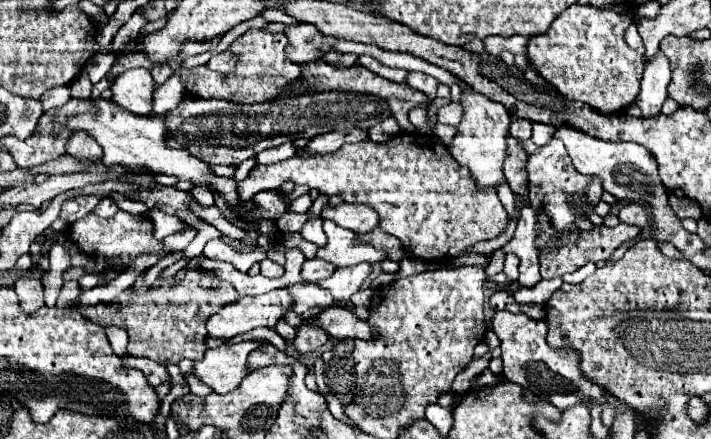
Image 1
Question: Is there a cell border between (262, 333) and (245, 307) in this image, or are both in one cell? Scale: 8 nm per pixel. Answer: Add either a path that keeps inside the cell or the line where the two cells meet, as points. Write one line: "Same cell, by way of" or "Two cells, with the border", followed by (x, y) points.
Two cells, with the border (227, 340), (230, 340), (231, 338), (238, 336), (239, 334), (248, 333), (259, 327), (274, 327)

